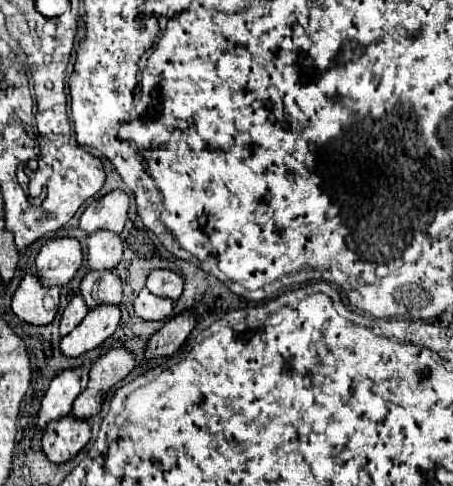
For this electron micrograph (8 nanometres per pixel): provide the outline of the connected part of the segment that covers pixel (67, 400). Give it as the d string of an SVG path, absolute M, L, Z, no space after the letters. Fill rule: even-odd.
M89 361L83 363L83 369L73 369L73 371L63 371L59 377L55 377L45 391L41 399L41 407L37 413L37 427L45 431L45 427L51 421L57 421L65 415L71 413L73 401L77 395L87 387L87 377L83 377L83 371L89 369Z

